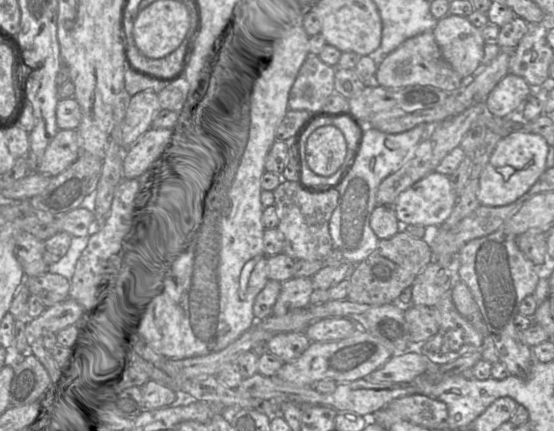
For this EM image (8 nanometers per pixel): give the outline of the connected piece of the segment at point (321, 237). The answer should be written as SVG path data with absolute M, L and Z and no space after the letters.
M282 180L273 190L273 195L279 218L277 228L284 236L283 253L294 260L323 261L333 249L329 221L338 204L339 191L311 194L302 190L295 181Z

